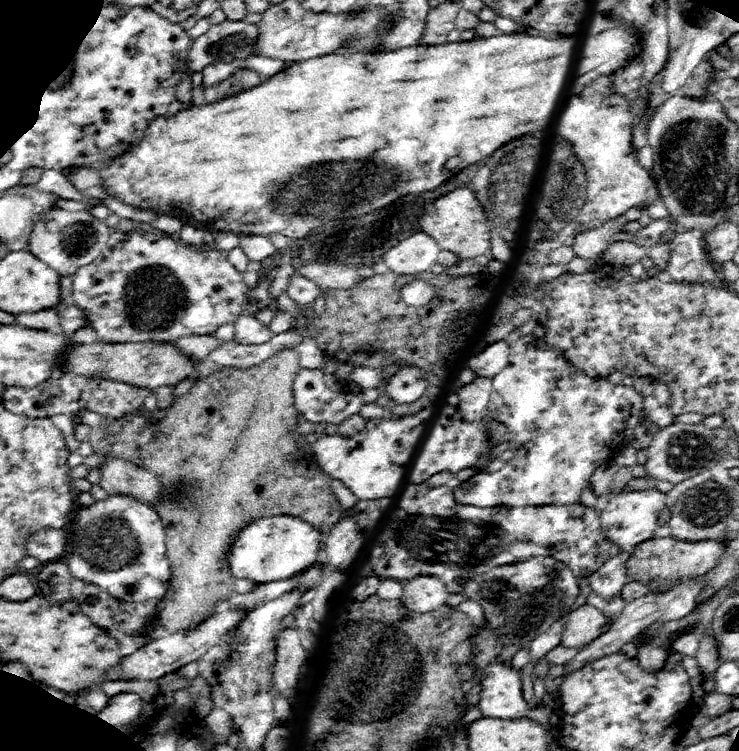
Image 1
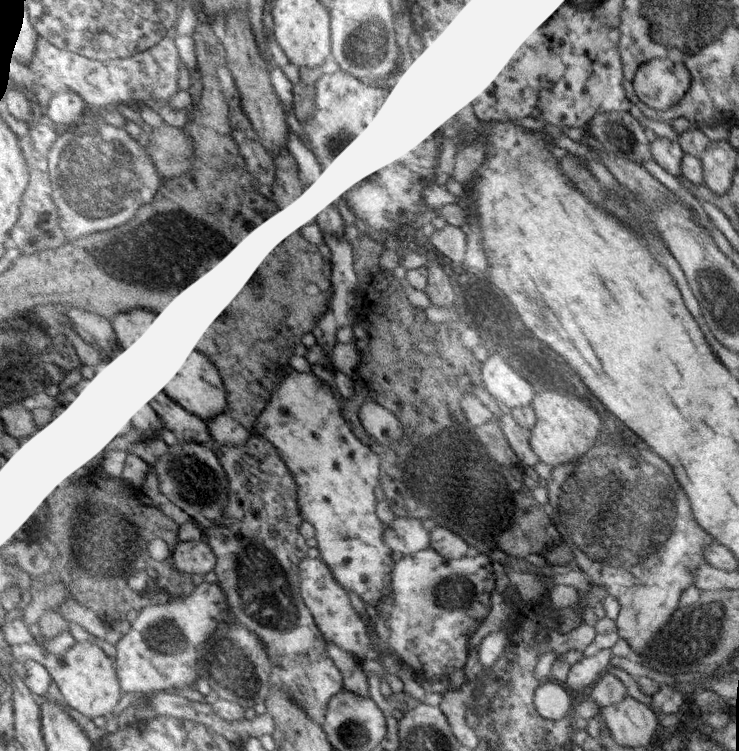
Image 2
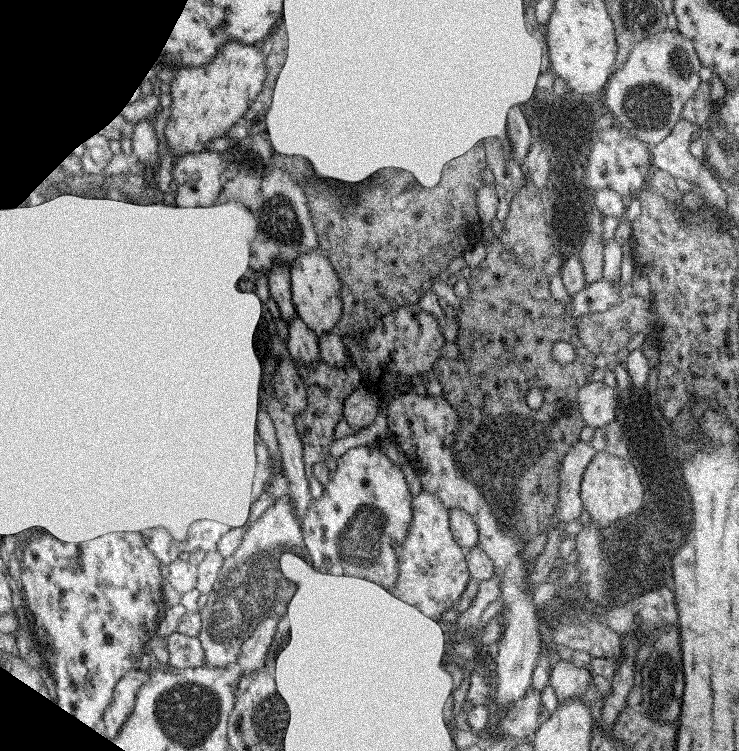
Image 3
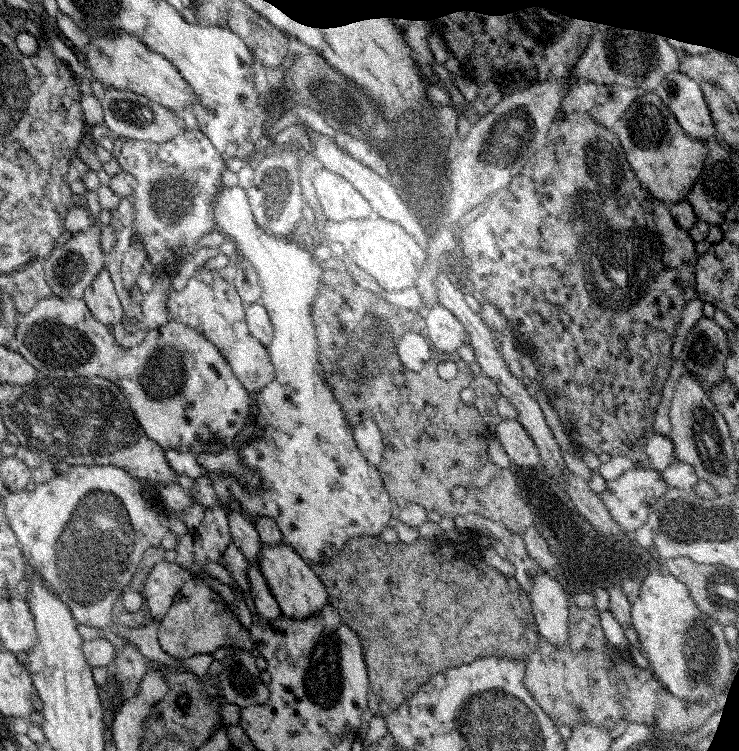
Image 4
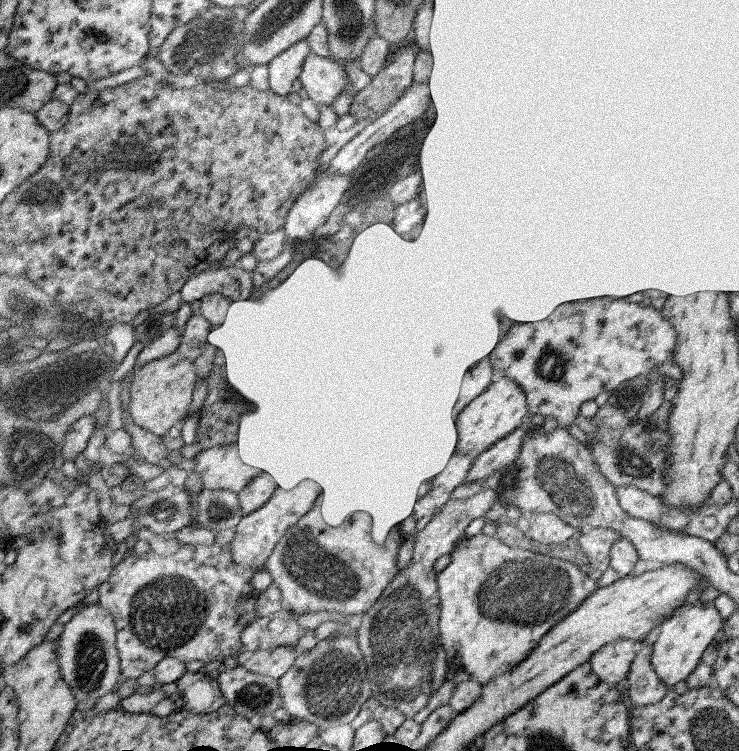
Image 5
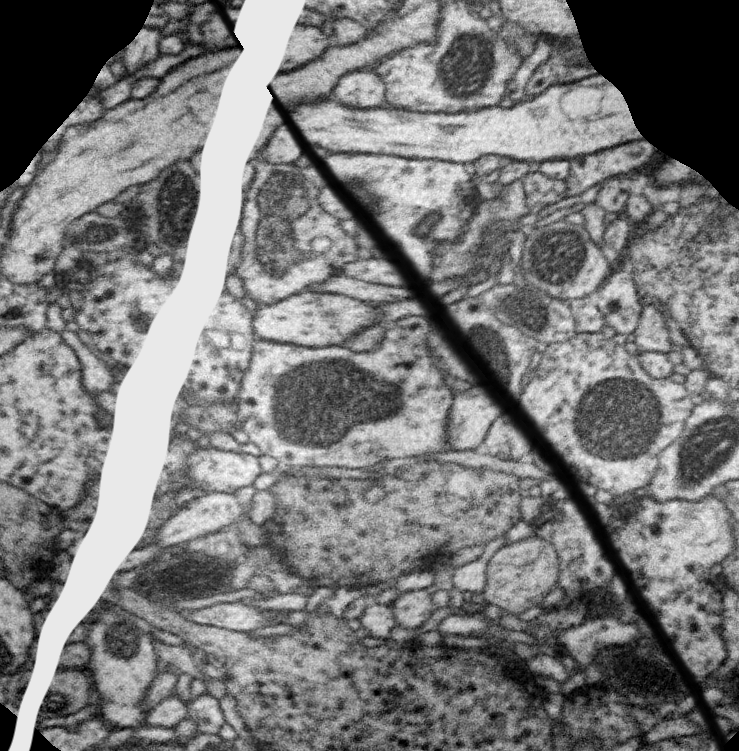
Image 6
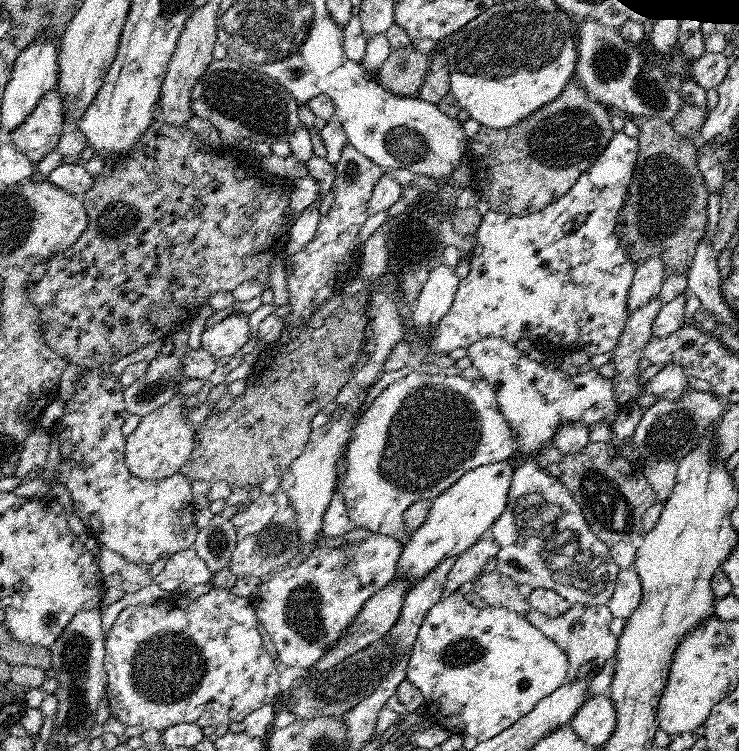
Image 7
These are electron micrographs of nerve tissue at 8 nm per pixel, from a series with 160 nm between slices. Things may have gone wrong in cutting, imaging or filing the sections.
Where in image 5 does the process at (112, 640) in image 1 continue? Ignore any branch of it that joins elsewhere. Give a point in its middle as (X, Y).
(714, 397)

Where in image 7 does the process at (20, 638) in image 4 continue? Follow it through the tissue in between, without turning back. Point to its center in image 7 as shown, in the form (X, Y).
(595, 724)

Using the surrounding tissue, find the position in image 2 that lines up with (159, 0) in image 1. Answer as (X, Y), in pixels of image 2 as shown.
(640, 64)

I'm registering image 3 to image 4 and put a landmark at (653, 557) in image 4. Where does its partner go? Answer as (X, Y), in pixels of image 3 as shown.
(609, 94)

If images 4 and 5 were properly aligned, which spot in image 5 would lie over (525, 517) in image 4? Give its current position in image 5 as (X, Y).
(388, 190)

